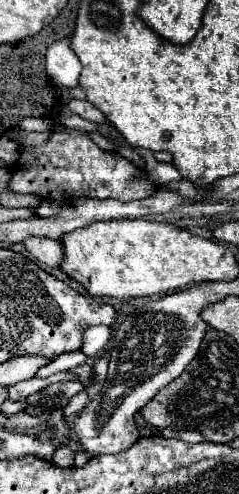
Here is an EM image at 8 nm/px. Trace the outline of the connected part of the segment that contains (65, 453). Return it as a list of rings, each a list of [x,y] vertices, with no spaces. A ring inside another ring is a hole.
[[[62,446],[62,448],[58,448],[58,450],[54,452],[52,462],[54,462],[56,466],[72,466],[72,464],[74,464],[74,452],[72,452],[70,448]]]

